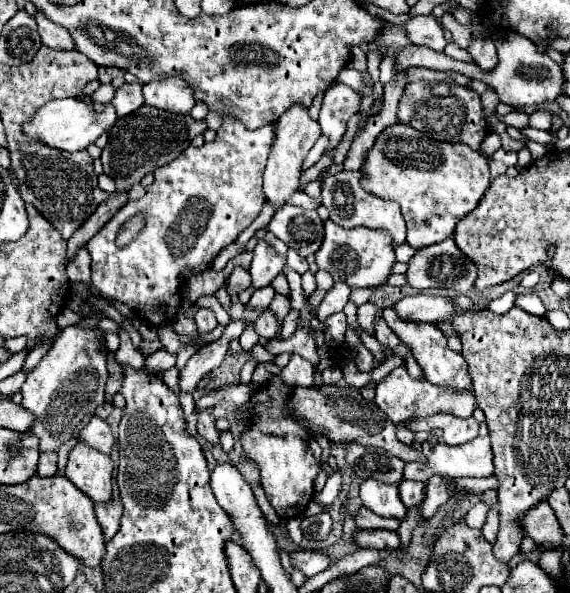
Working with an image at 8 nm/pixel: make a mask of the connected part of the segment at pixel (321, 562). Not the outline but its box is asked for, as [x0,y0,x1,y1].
[291,551,329,577]

